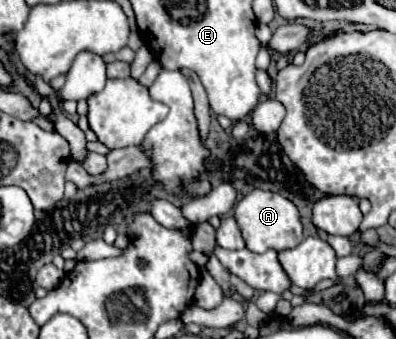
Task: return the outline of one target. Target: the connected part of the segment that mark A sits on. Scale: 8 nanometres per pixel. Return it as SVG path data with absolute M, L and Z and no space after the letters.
M252 190L246 194L234 208L234 218L242 230L246 248L252 252L266 252L266 250L286 250L294 248L304 240L302 234L302 222L296 206L286 200L284 196L278 196L274 192L266 190Z

